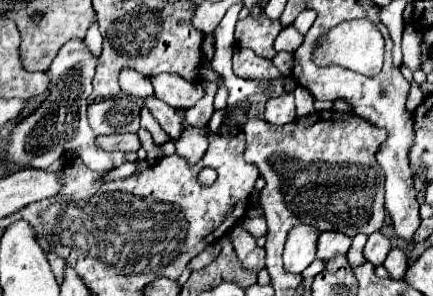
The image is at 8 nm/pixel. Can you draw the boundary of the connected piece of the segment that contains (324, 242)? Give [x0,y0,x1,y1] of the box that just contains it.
[318,232,350,260]

